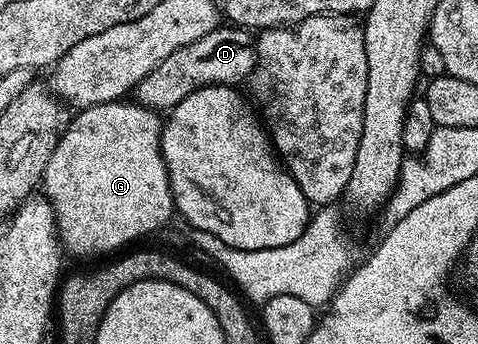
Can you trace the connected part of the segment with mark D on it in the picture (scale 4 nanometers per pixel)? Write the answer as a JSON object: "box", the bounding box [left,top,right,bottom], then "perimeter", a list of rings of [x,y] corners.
{"box":[134,24,256,112],"perimeter":[[[224,24],[202,36],[202,40],[194,40],[194,44],[186,44],[186,48],[178,48],[178,52],[170,52],[170,56],[166,56],[166,60],[162,60],[162,64],[158,64],[154,72],[150,72],[150,76],[139,82],[134,91],[134,98],[142,106],[153,108],[158,112],[168,112],[186,96],[190,96],[190,92],[200,90],[203,86],[235,87],[240,84],[236,82],[247,83],[255,69],[256,48],[253,35],[247,29]]]}

